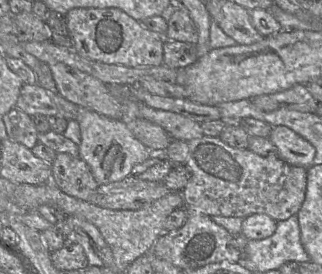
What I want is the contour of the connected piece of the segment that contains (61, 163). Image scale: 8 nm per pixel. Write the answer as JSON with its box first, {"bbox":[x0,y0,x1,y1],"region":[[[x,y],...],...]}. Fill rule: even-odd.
{"bbox":[51,153,99,201],"region":[[[56,153],[51,165],[51,182],[69,196],[89,201],[99,184],[89,166],[79,157]]]}

